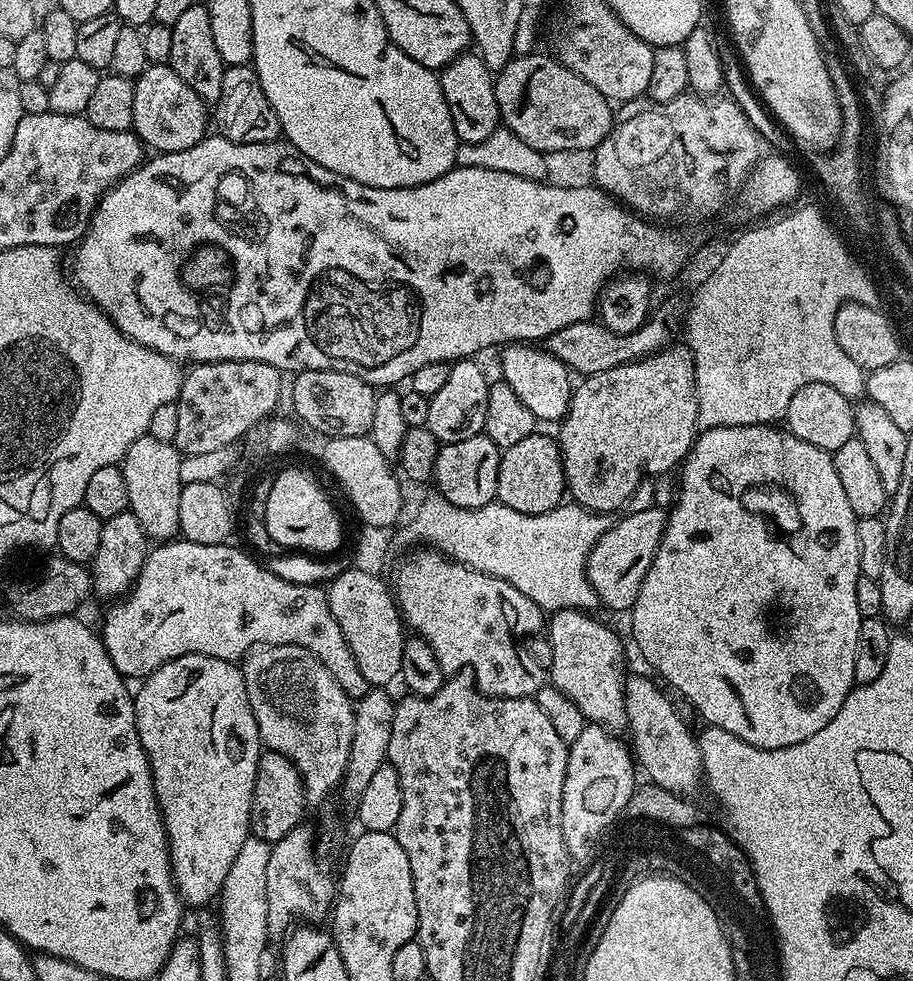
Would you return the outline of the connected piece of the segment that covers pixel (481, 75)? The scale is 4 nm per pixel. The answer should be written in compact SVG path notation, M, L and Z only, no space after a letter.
M465 51L450 61L439 73L439 78L446 106L450 106L450 118L454 122L459 143L482 142L483 139L490 138L490 134L494 134L496 128L501 127L494 74L475 51Z

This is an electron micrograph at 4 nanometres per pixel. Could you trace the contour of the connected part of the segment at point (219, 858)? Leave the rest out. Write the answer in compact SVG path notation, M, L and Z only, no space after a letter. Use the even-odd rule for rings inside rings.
M191 652L188 656L174 658L166 662L158 670L154 670L148 676L143 677L140 689L135 689L134 703L136 706L136 729L138 738L142 742L142 750L148 759L148 765L152 771L152 781L156 791L156 801L161 812L164 813L164 829L168 835L168 857L172 860L172 880L176 884L181 901L188 904L208 904L217 899L220 887L226 882L226 873L230 871L230 865L234 863L234 857L238 850L242 850L242 842L246 842L252 826L252 795L254 794L254 778L258 770L258 758L262 751L258 726L254 722L252 707L246 694L246 682L244 673L233 661L203 656Z

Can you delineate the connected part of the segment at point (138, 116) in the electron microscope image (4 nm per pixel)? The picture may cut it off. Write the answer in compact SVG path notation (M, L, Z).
M149 64L148 69L134 80L134 122L131 131L139 136L141 144L156 154L190 150L190 146L204 139L209 131L210 112L204 108L207 108L205 100L194 94L194 90L190 90L178 74L174 74L171 64Z

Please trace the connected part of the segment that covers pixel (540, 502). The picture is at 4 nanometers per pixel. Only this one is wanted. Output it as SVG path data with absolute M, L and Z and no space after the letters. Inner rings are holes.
M540 435L522 438L522 442L514 442L514 446L503 449L500 454L496 500L522 514L546 514L546 510L557 508L566 496L560 445L553 437L551 440Z

